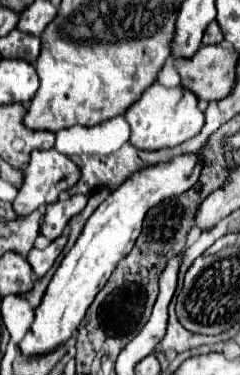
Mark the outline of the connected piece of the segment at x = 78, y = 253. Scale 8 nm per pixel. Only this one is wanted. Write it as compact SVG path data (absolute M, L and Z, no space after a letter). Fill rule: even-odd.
M199 152L181 154L169 162L153 164L153 168L145 168L145 172L135 172L129 182L123 182L107 196L107 200L87 220L75 246L61 260L43 294L41 304L35 308L35 320L19 342L19 350L23 356L45 356L77 334L77 328L93 298L105 286L117 264L131 252L137 236L141 234L141 222L149 208L195 186L201 176L201 168L203 156Z

